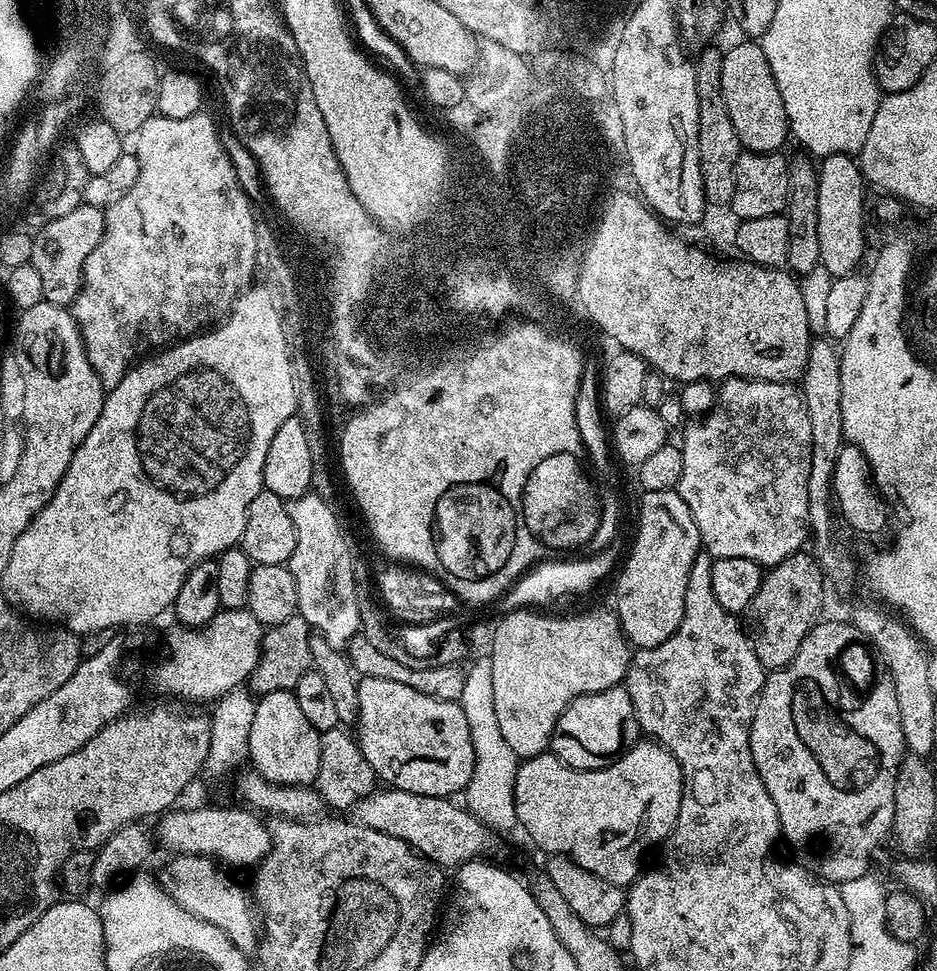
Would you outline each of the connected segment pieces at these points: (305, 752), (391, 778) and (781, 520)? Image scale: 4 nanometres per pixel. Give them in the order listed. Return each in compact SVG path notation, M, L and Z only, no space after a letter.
M295 691L271 692L256 700L248 739L248 760L259 776L275 784L315 785L320 761L320 733L302 714Z
M363 677L358 686L358 718L354 725L354 735L359 743L366 762L376 771L377 777L385 785L406 790L410 794L422 794L423 796L442 796L452 798L463 793L468 787L470 778L474 774L474 742L470 742L470 726L466 723L466 714L462 714L462 706L459 702L442 702L442 698L430 698L430 694L421 694L419 690L411 686L402 686L402 682L390 682L386 678Z
M733 376L725 379L719 385L712 409L703 418L696 418L688 423L685 423L682 428L684 440L679 441L682 450L682 478L678 491L682 502L686 502L686 506L690 506L690 514L694 518L694 526L698 526L703 551L713 558L750 558L750 562L761 565L765 569L770 569L778 562L790 558L790 554L801 551L805 547L804 543L807 540L809 543L810 540L808 487L810 486L810 458L812 457L810 414L806 410L803 391L795 383L744 380L740 376Z

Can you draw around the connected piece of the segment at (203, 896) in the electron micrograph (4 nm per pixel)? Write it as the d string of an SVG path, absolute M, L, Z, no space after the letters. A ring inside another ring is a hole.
M176 854L171 859L166 884L179 908L184 908L199 920L205 920L215 931L217 928L218 931L225 932L241 948L237 948L241 953L248 954L251 948L253 951L258 944L258 912L245 885L243 888L242 885L235 884L213 857Z

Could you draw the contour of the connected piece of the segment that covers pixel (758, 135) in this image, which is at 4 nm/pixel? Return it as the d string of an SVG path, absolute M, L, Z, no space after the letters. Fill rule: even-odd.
M752 38L741 41L741 44L736 44L724 52L720 75L722 98L726 102L730 122L734 122L734 134L738 134L740 147L744 152L780 152L783 144L790 140L790 129L786 106L782 106L782 94L778 94L778 82L774 82L774 70L770 70L770 62L766 62L766 54L760 43Z

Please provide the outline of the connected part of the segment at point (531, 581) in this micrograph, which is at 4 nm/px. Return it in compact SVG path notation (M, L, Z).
M617 538L611 541L600 552L596 552L592 556L581 557L574 560L548 560L541 564L533 565L523 576L513 584L504 595L499 599L498 605L503 613L521 611L527 608L542 608L542 605L548 604L558 598L564 596L572 596L574 594L582 594L592 589L598 582L602 581L612 570L619 565L621 558L623 557L626 544L623 544L623 539Z

